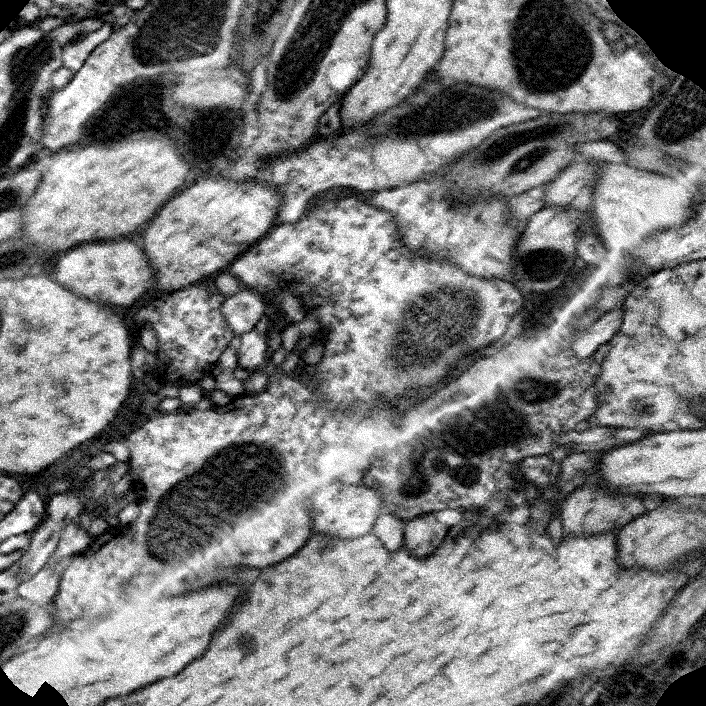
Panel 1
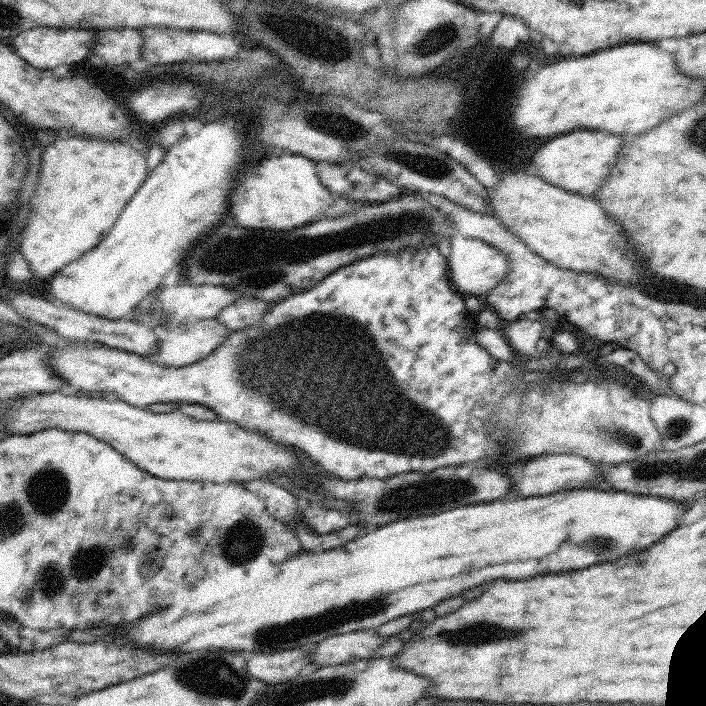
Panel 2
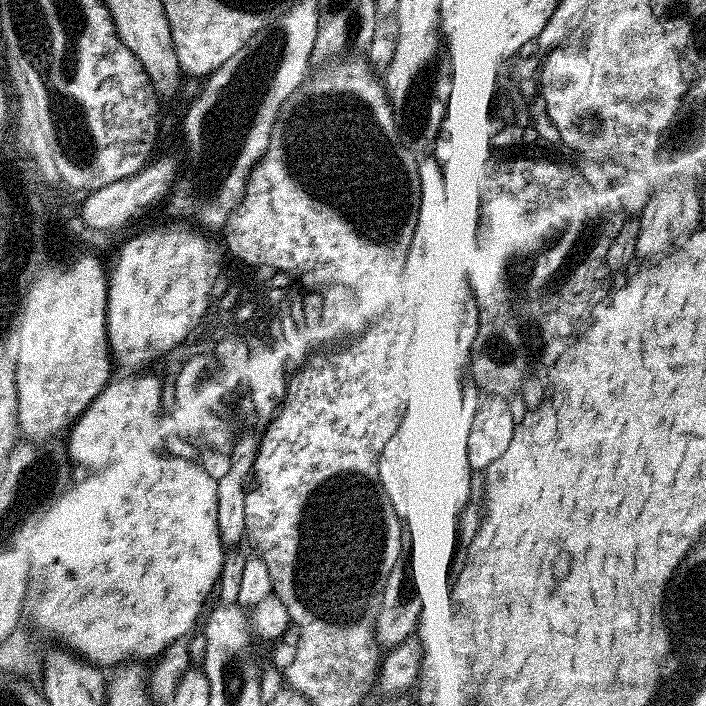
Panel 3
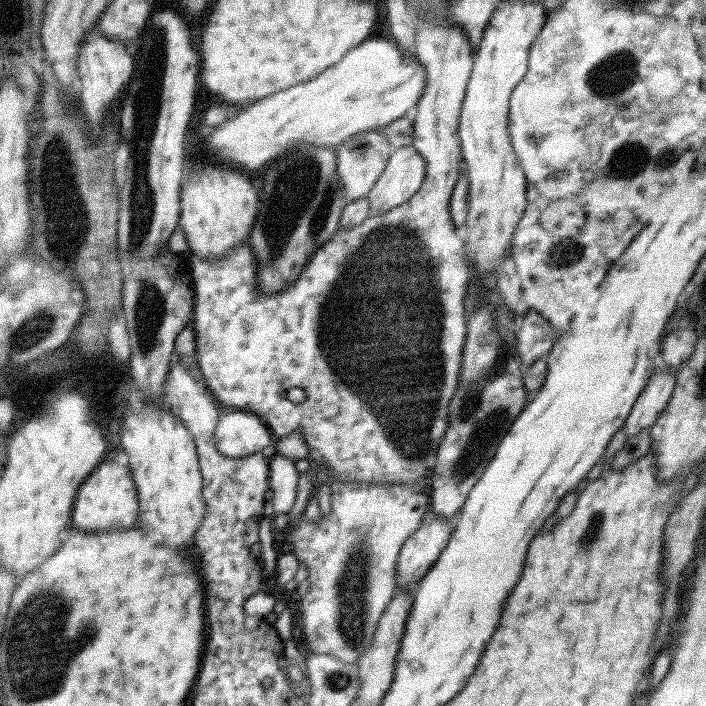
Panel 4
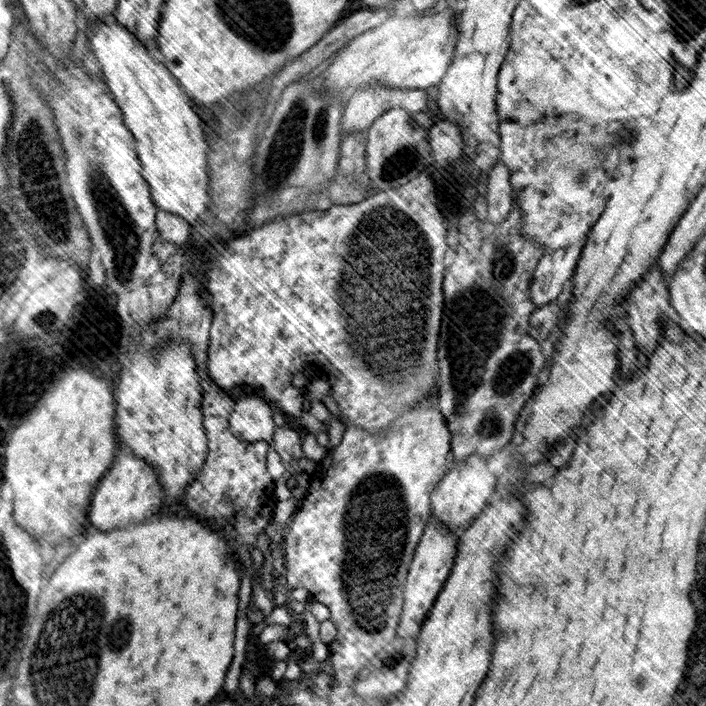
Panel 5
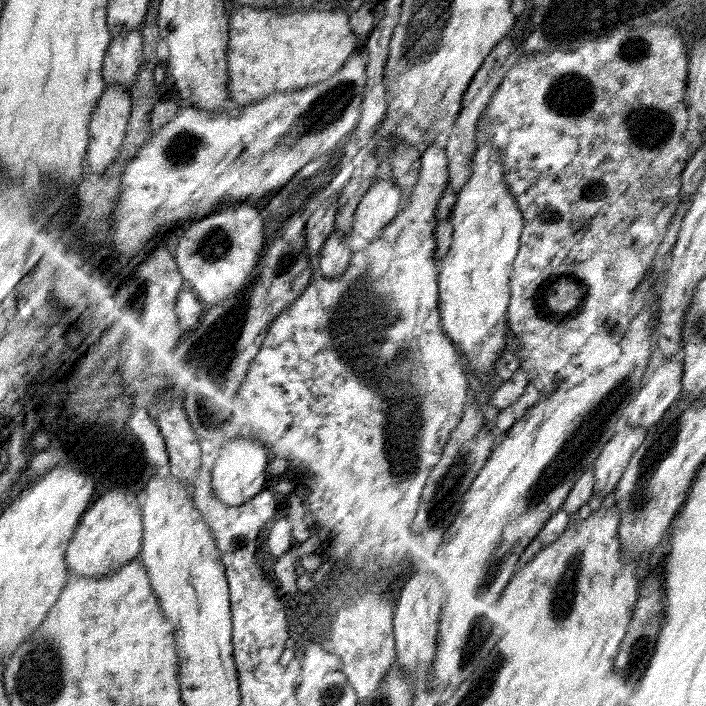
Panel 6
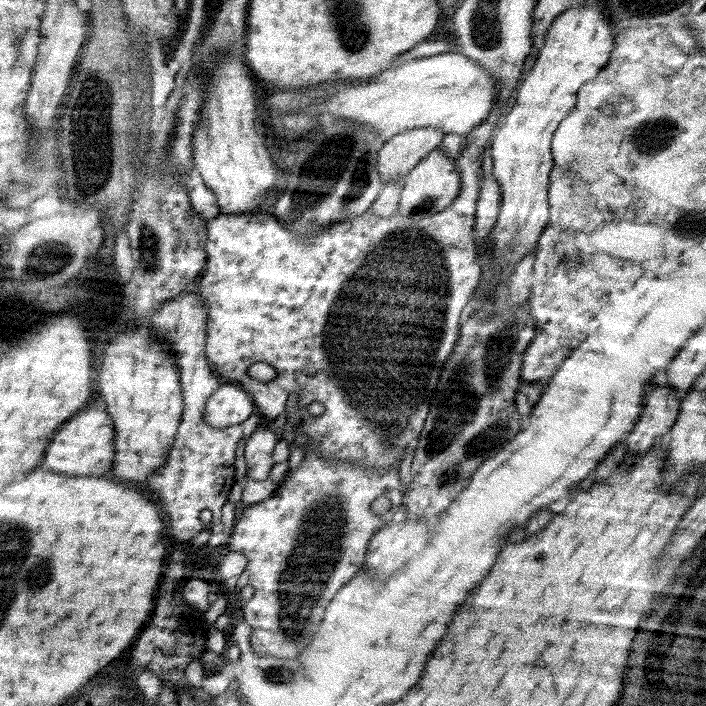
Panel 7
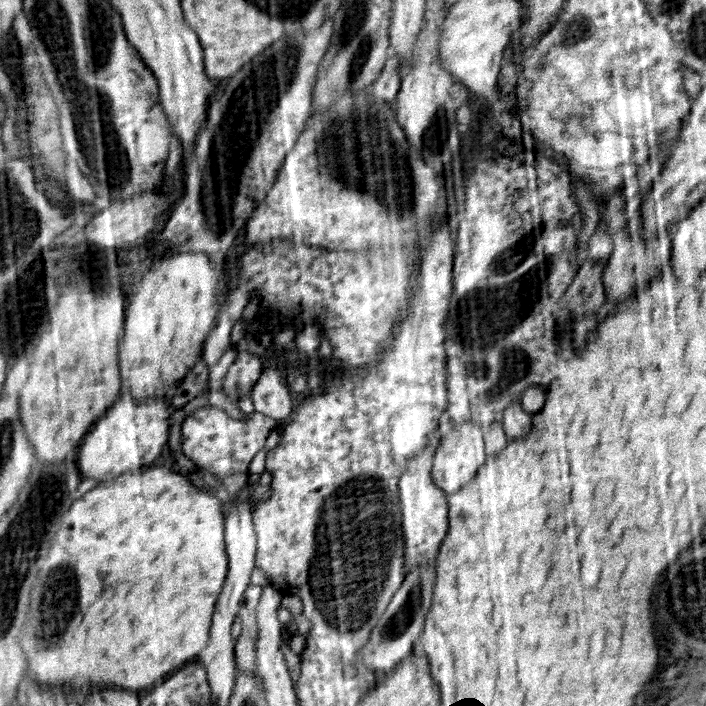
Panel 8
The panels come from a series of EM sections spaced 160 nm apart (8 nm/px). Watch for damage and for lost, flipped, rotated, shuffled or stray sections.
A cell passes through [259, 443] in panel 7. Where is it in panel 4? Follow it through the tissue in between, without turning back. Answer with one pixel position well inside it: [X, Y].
[284, 479]

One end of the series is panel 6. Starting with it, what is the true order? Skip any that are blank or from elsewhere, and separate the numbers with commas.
6, 2, 4, 7, 5, 1, 8, 3

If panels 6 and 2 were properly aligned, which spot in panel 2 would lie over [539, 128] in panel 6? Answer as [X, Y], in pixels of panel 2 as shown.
[86, 475]

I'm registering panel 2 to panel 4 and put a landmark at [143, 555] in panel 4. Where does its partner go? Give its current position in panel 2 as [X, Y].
[606, 211]

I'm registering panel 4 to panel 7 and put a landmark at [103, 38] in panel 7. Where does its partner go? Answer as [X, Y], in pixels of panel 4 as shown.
[54, 83]

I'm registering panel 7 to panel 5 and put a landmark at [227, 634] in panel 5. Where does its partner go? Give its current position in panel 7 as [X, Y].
[148, 594]

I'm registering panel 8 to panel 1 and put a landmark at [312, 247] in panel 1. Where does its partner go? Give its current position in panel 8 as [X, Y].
[251, 298]

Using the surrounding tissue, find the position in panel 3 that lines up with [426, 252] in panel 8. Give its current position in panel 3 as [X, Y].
[412, 257]

